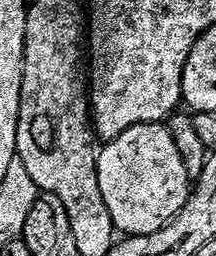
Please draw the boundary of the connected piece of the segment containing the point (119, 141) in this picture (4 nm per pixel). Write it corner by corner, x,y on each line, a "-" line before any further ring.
130,124
97,150
100,195
113,224
121,226
123,234
148,233
161,227
191,194
192,178
185,171
174,135
162,125

